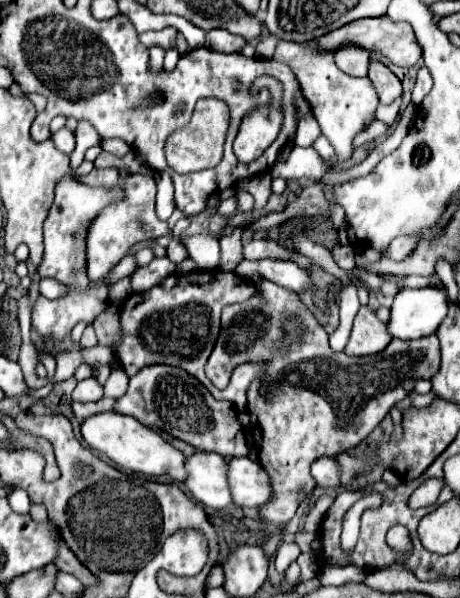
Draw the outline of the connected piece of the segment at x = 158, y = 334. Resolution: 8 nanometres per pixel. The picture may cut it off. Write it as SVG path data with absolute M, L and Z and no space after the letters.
M222 270L210 272L190 272L190 274L170 274L154 288L130 294L120 308L120 332L122 342L116 350L120 364L128 376L136 374L140 368L150 364L170 364L188 370L198 378L216 400L228 400L236 410L246 410L246 390L256 376L252 364L242 364L234 370L230 384L218 390L204 374L204 364L214 348L220 330L220 312L228 304L244 302L252 296L252 282L242 280L238 274L228 274Z

